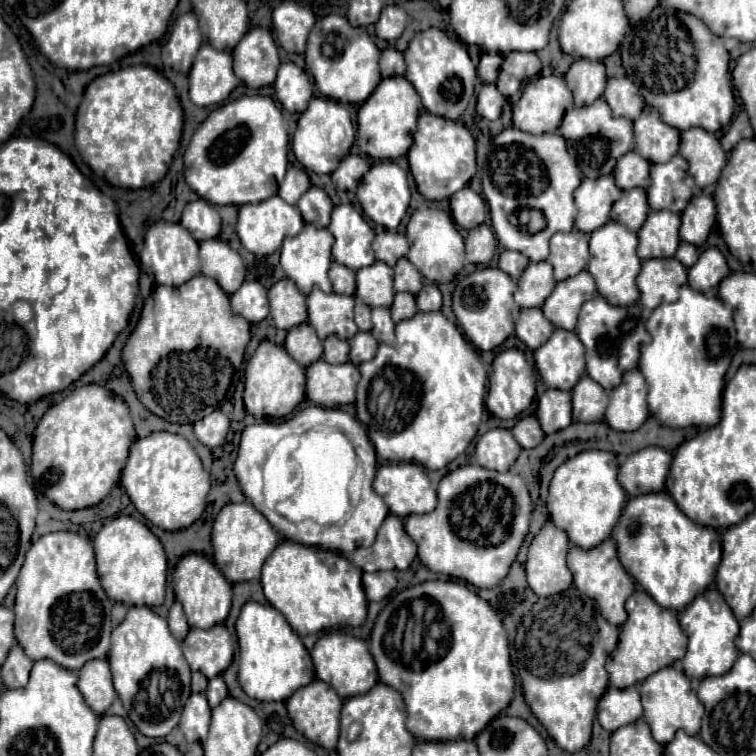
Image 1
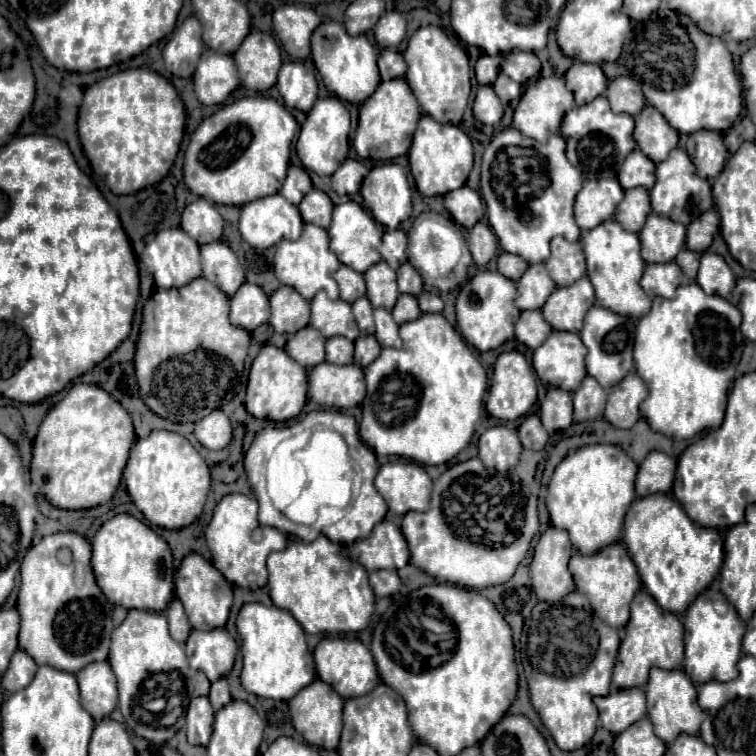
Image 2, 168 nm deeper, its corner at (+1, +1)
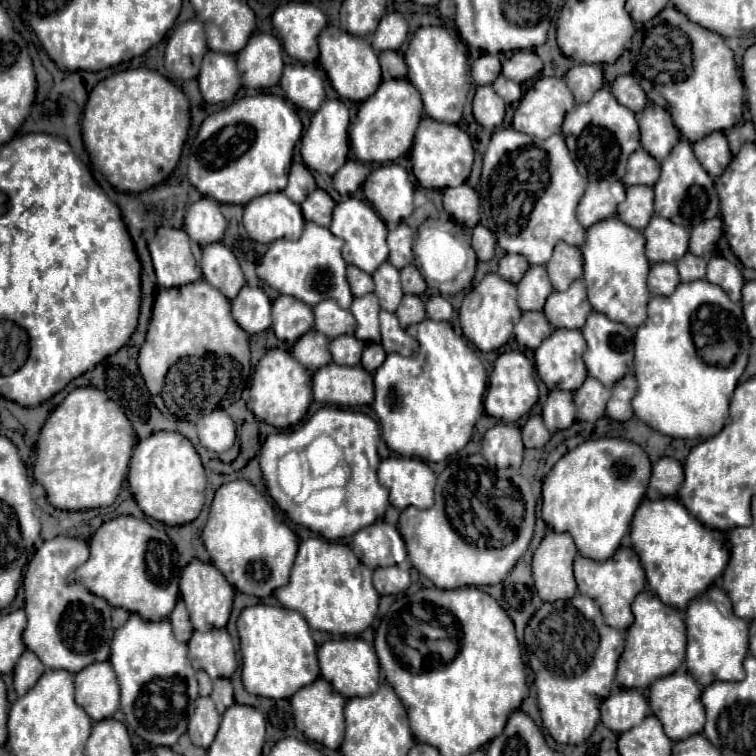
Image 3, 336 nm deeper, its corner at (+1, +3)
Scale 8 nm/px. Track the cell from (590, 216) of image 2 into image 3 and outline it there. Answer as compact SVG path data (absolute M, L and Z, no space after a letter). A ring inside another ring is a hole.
M596 179L589 181L580 205L578 205L578 221L582 227L590 227L602 219L614 217L618 205L624 201L626 189L620 181Z

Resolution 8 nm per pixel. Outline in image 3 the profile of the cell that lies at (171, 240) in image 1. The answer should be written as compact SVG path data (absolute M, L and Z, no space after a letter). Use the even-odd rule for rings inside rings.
M160 227L148 249L158 277L158 287L182 287L202 277L198 249L184 229Z

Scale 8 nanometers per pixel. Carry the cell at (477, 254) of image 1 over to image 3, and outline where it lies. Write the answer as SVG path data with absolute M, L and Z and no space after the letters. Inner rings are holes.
M476 225L472 229L472 247L478 255L478 261L490 261L494 257L494 247L496 247L496 237L488 227Z

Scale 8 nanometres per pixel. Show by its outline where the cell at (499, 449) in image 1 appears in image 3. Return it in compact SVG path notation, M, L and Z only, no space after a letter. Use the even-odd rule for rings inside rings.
M498 423L490 427L482 437L482 455L496 469L520 469L524 455L520 429L508 423Z

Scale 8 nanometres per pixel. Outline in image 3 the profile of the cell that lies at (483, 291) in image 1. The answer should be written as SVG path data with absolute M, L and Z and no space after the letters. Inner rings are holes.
M488 273L476 287L472 287L460 305L460 327L468 341L480 351L494 351L502 347L520 321L522 311L516 307L516 285L500 279L498 273Z

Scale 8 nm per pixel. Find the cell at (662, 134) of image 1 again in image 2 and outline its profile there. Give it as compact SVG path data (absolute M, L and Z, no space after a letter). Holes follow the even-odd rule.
M646 105L640 115L636 115L634 137L642 153L654 163L664 161L664 157L668 157L668 153L678 145L678 131L672 129L662 113L652 109L652 105Z

